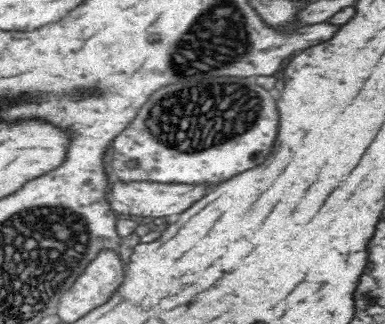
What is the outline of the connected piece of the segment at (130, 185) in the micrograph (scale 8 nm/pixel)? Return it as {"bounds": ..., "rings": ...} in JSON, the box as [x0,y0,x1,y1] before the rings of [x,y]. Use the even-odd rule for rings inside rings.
{"bounds":[106,181,211,220],"rings":[[[118,181],[108,188],[106,201],[116,214],[131,214],[131,216],[143,216],[144,218],[147,216],[163,218],[165,216],[171,220],[201,200],[210,190],[211,186],[206,184],[189,186],[189,184],[165,184],[162,182]]]}

